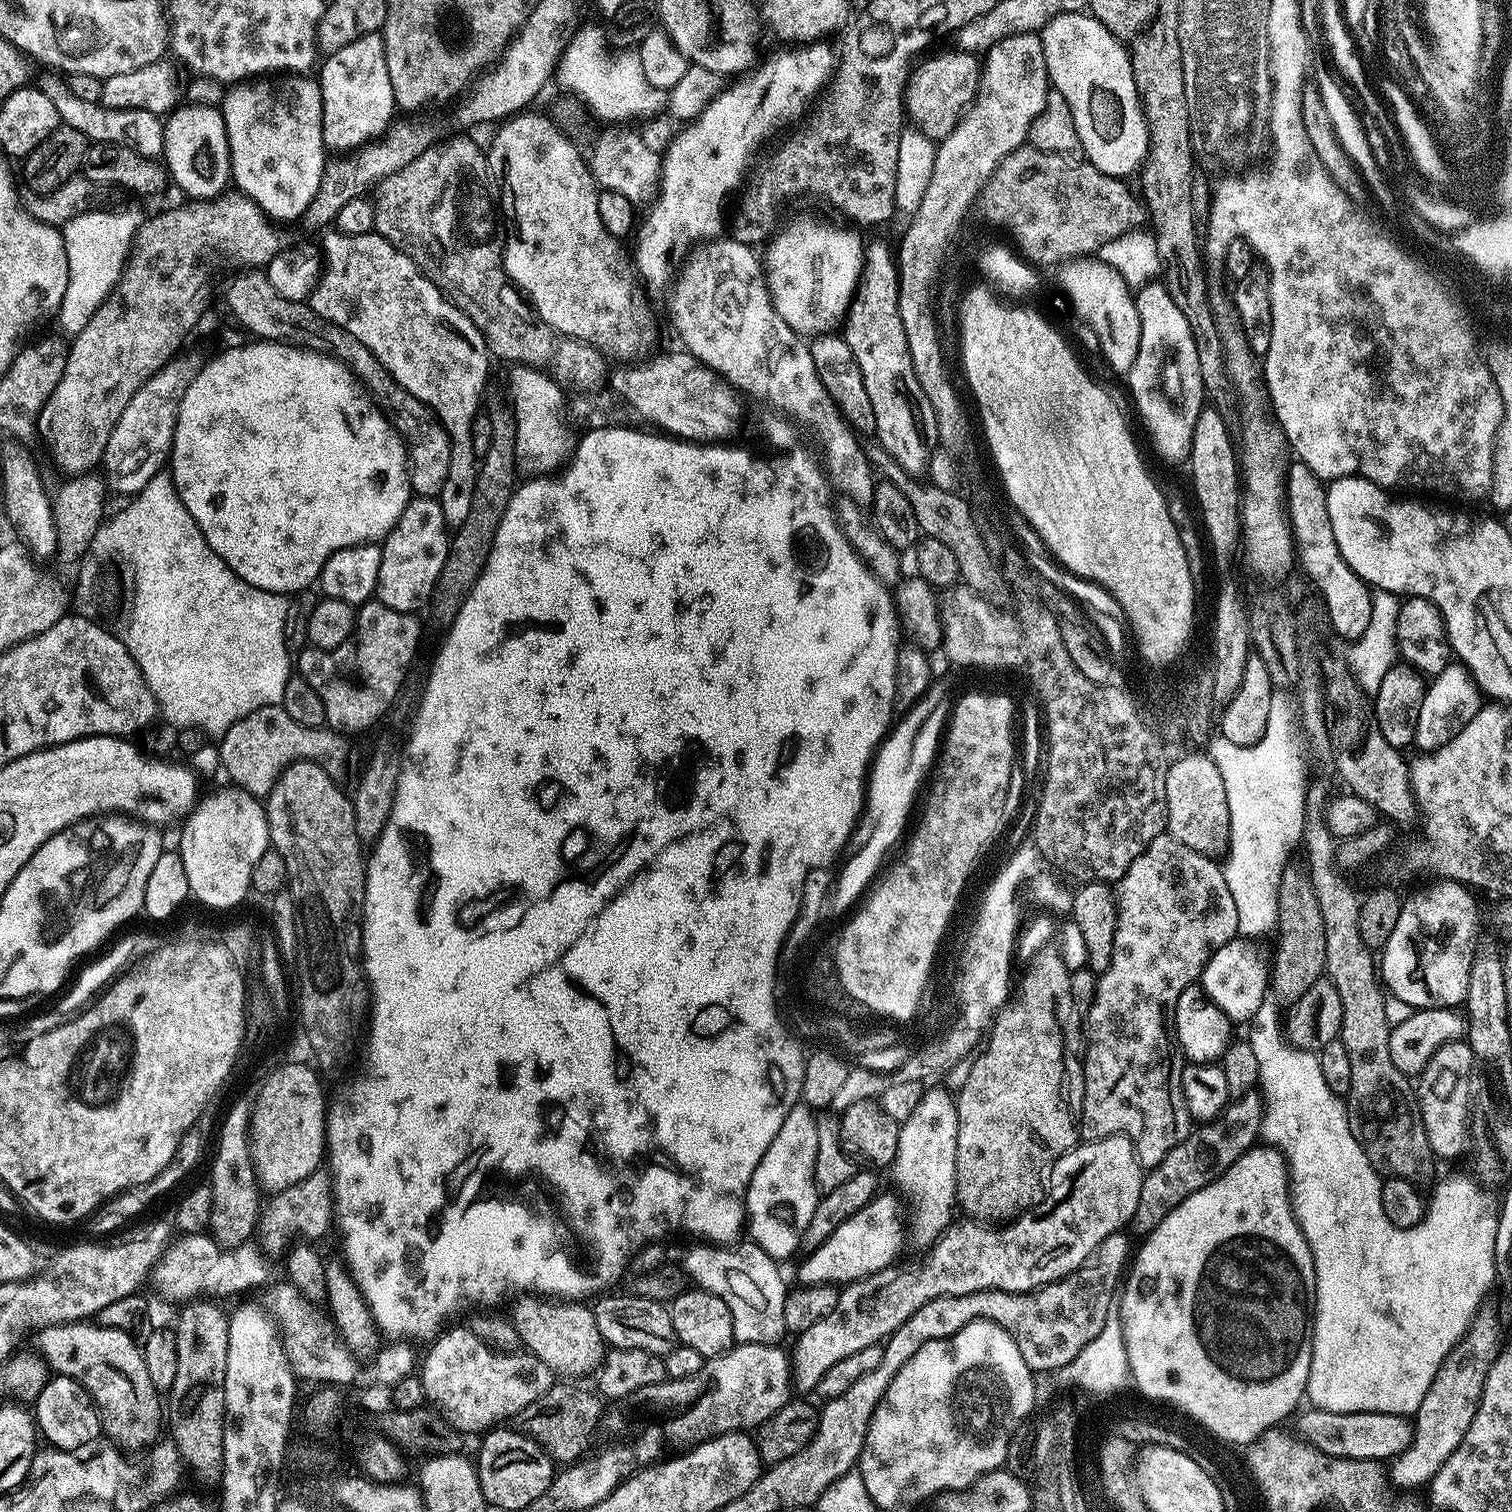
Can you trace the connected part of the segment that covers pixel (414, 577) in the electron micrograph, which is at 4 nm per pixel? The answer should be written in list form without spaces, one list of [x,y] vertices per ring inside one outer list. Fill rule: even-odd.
[[[413,498],[408,501],[406,510],[398,518],[398,522],[388,531],[380,544],[382,566],[378,566],[378,582],[374,593],[375,599],[399,612],[419,613],[419,608],[429,603],[432,591],[436,588],[438,574],[442,574],[442,566],[448,557],[450,529],[442,514],[442,506],[436,498]]]

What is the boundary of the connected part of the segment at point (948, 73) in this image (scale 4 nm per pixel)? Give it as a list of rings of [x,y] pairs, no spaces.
[[[951,50],[942,56],[917,63],[911,69],[908,83],[904,86],[903,108],[907,119],[912,120],[922,134],[934,142],[945,140],[954,130],[954,126],[968,110],[976,91],[980,89],[982,64],[975,55],[959,50]]]

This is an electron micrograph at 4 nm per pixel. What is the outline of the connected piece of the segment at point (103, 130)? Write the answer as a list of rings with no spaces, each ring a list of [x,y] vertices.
[[[48,74],[38,80],[38,86],[58,110],[65,125],[80,130],[89,142],[97,144],[121,144],[132,148],[138,154],[160,158],[164,155],[164,120],[144,108],[105,108],[99,102],[85,102],[68,89],[65,77]]]

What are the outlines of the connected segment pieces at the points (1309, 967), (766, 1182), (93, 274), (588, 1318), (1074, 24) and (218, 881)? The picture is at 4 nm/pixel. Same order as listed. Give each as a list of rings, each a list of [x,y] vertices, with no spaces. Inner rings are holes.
[[[1289,866],[1282,874],[1279,930],[1280,945],[1276,948],[1276,960],[1274,956],[1270,964],[1270,992],[1281,1005],[1292,1006],[1302,999],[1306,990],[1310,990],[1310,986],[1321,980],[1326,972],[1326,934],[1316,888],[1312,885],[1309,873],[1299,872],[1296,866]]]
[[[801,1102],[793,1106],[790,1114],[786,1114],[786,1122],[782,1122],[782,1130],[774,1134],[774,1142],[762,1154],[762,1162],[754,1170],[748,1183],[746,1197],[746,1232],[750,1235],[751,1243],[757,1244],[764,1253],[777,1262],[784,1259],[799,1247],[804,1237],[804,1230],[816,1209],[818,1189],[814,1178],[814,1158],[818,1158],[818,1126],[817,1113]]]
[[[97,210],[75,216],[70,223],[63,225],[66,262],[70,266],[70,278],[66,282],[66,294],[58,309],[60,324],[68,334],[80,332],[86,322],[98,310],[98,306],[112,292],[124,267],[132,239],[140,227],[141,217],[132,212],[103,212]]]
[[[528,1296],[512,1310],[510,1322],[518,1330],[520,1343],[539,1363],[548,1367],[549,1373],[560,1378],[588,1376],[603,1364],[606,1345],[598,1330],[592,1308],[584,1302],[549,1302],[544,1298]]]
[[[1087,11],[1060,12],[1050,18],[1050,22],[1046,22],[1038,35],[1042,42],[1042,54],[1046,58],[1049,83],[1070,105],[1081,151],[1083,155],[1087,155],[1087,161],[1111,176],[1124,178],[1133,171],[1134,174],[1148,153],[1148,127],[1145,124],[1144,109],[1137,96],[1137,87],[1134,85],[1129,49]]]
[[[227,787],[210,793],[205,800],[203,797],[188,813],[183,821],[184,833],[181,834],[178,845],[182,866],[186,866],[188,891],[193,897],[197,896],[208,908],[236,908],[250,896],[254,862],[258,862],[258,858],[262,858],[262,854],[270,848],[268,813],[265,805],[245,788]]]

